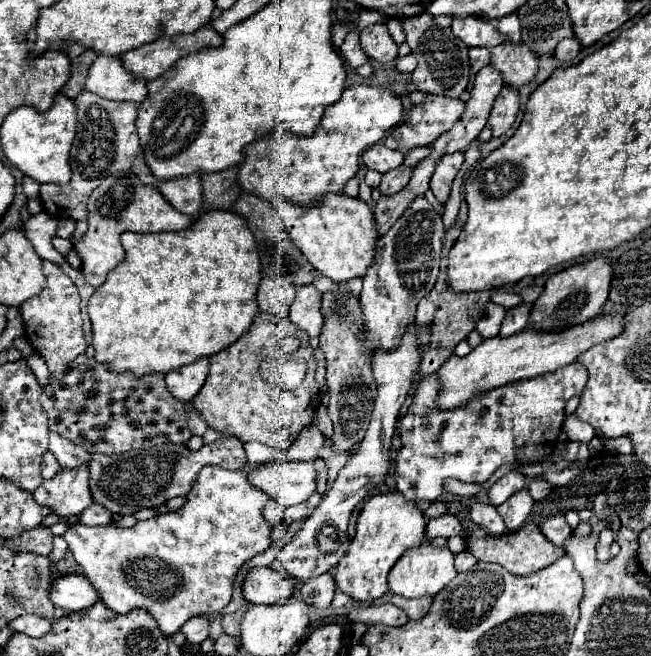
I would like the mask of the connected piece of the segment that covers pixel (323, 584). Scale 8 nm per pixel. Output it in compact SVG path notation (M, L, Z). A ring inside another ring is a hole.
M326 574L326 576L318 576L314 580L306 580L300 588L300 594L302 594L302 600L306 604L312 604L316 608L328 608L334 600L334 578L332 574Z

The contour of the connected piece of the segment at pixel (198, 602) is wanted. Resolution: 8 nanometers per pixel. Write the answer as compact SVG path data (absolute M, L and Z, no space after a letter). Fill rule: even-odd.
M248 462L240 470L206 466L194 480L192 490L186 494L186 504L180 510L136 522L132 528L116 528L110 524L94 528L84 524L72 526L64 538L82 572L102 596L102 602L116 614L128 614L136 608L146 610L156 618L158 628L166 636L176 634L192 616L218 614L232 598L232 584L238 570L270 546L272 528L262 518L262 508L268 502L268 496L248 480L248 474L258 466L262 464Z

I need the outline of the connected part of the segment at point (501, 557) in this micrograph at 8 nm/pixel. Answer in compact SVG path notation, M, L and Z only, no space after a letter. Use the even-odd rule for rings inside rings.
M536 524L530 526L522 526L516 532L510 534L502 534L500 538L488 536L488 538L480 538L480 540L472 540L472 544L468 544L468 548L474 552L474 556L478 560L484 562L496 562L500 566L504 566L508 572L516 574L516 576L526 576L532 572L538 572L546 566L550 566L552 562L556 562L558 558L562 558L566 552L562 546L550 544L550 540L546 540L540 532L540 528Z

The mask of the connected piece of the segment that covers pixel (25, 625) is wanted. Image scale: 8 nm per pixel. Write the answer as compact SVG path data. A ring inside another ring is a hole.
M30 614L30 616L22 616L14 622L8 624L10 628L14 628L16 632L22 632L26 636L32 636L32 638L40 638L44 634L50 632L52 628L52 620L48 618L42 618L42 616L36 616L36 614Z

